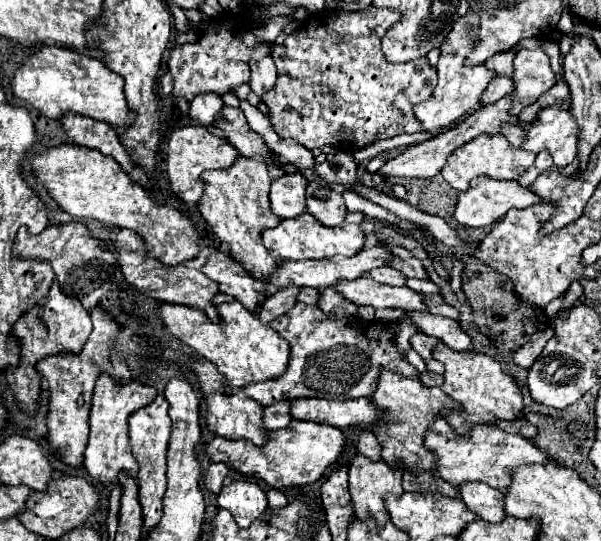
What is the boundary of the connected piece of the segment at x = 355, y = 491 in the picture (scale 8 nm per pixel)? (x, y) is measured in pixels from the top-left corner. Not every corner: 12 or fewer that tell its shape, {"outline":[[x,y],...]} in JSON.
{"outline":[[357,454],[349,464],[355,516],[385,524],[383,494],[401,496],[403,468]]}

